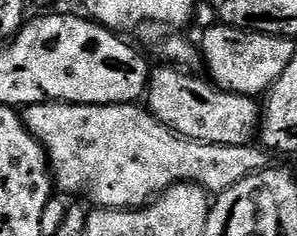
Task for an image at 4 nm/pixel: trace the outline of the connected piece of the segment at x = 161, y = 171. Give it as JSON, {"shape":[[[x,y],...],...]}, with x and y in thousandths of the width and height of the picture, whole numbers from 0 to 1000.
{"shape":[[[141,432],[88,453],[71,496],[91,555],[141,610],[158,653],[182,784],[195,801],[202,788],[215,826],[283,822],[296,860],[320,856],[306,864],[354,890],[461,890],[519,856],[603,771],[653,771],[700,814],[747,814],[825,742],[896,720],[906,699],[902,657],[869,614],[734,619],[613,585],[562,534],[545,534],[505,466],[468,441],[394,441],[364,458],[313,441]]]}

